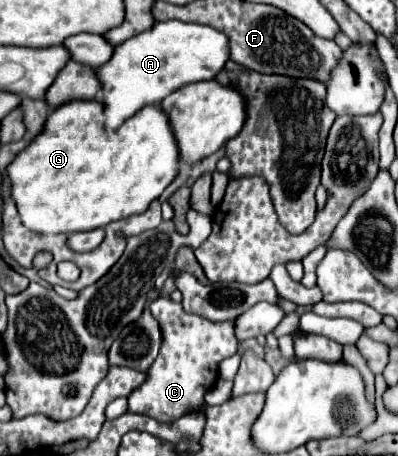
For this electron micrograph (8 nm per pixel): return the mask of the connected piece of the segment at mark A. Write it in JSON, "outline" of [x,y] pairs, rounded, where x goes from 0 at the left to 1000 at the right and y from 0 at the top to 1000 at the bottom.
{"outline":[[[455,44],[389,48],[374,66],[294,96],[279,136],[264,136],[239,154],[239,167],[254,180],[249,224],[259,228],[259,281],[299,281],[344,241],[405,224],[465,184],[535,175],[570,136],[570,118],[575,101],[560,70],[545,70],[515,53]]]}

